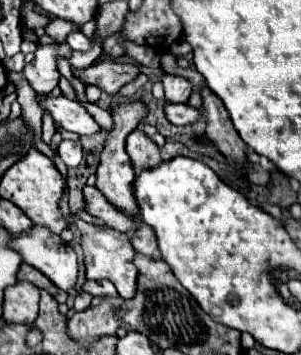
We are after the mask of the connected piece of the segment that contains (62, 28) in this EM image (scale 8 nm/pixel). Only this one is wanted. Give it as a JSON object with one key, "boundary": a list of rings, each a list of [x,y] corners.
{"boundary":[[[61,18],[51,20],[51,24],[45,28],[47,36],[55,38],[57,42],[65,42],[65,36],[67,36],[71,30],[81,30],[81,28],[75,26],[73,22],[69,22],[69,20],[61,20]]]}

